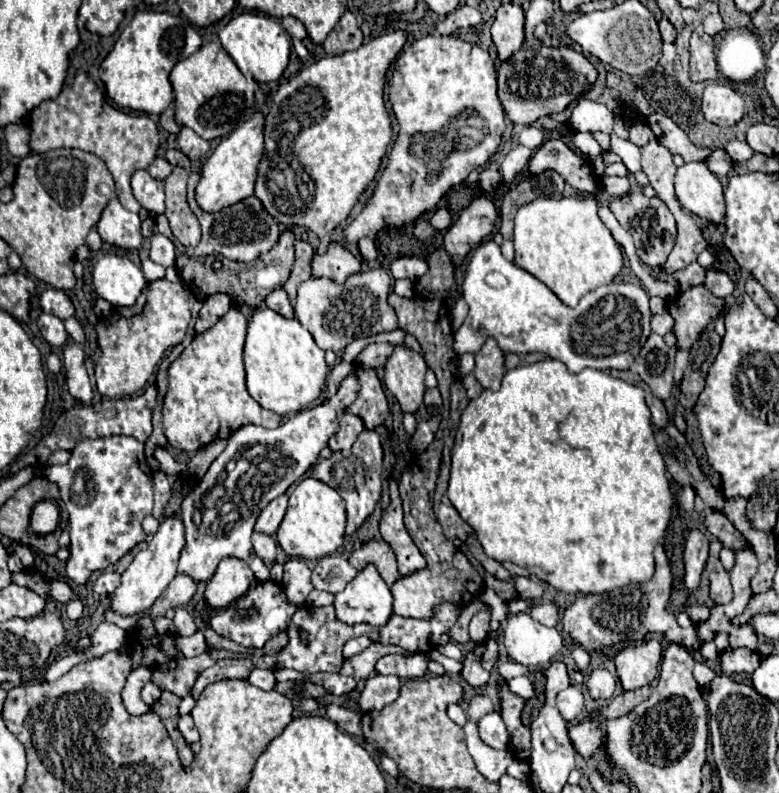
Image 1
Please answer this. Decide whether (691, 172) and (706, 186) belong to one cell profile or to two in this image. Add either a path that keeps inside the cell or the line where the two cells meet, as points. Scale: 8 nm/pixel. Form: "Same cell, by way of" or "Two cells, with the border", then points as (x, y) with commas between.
Same cell, by way of (697, 179)

